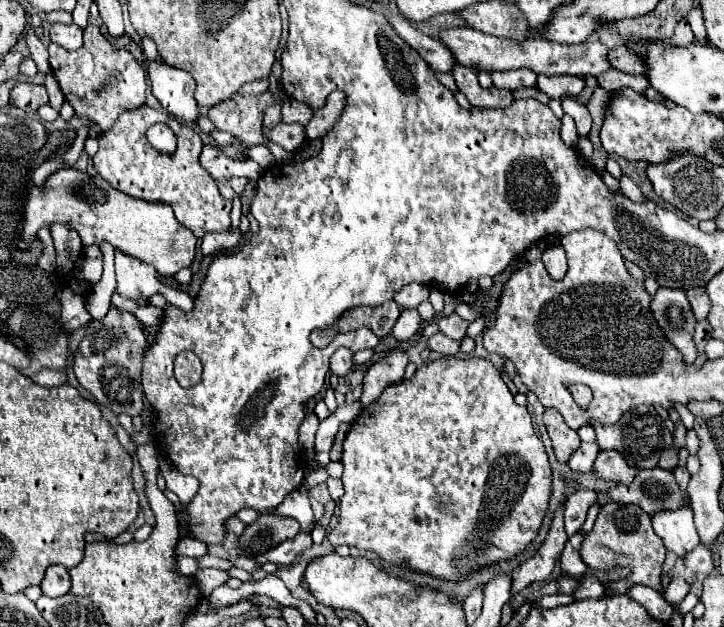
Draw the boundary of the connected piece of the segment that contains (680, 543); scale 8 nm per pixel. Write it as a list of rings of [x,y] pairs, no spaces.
[[[690,508],[678,510],[662,510],[654,512],[652,516],[654,534],[664,542],[664,548],[674,552],[676,556],[684,556],[698,546],[698,534],[692,522]]]

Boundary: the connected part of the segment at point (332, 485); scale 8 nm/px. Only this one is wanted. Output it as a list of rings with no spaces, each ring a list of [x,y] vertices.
[[[328,478],[328,492],[332,496],[334,502],[340,502],[340,498],[344,496],[344,486],[342,486],[342,480],[334,480],[334,478]]]

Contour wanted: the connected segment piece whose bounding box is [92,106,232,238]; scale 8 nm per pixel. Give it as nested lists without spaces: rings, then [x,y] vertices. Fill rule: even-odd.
[[[142,106],[138,110],[122,112],[114,126],[98,136],[98,144],[100,148],[92,158],[94,168],[112,188],[132,198],[142,198],[148,202],[158,200],[172,206],[176,220],[190,228],[196,238],[202,238],[206,232],[230,228],[232,202],[226,202],[220,196],[216,182],[206,176],[206,172],[202,172],[202,166],[198,164],[202,140],[194,128],[180,124],[168,112],[158,112]],[[156,122],[168,124],[176,134],[178,148],[174,154],[160,154],[146,140],[146,130]]]

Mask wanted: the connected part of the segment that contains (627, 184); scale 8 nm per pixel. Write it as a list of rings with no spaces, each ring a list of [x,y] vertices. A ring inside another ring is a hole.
[[[622,174],[622,178],[620,178],[620,190],[622,190],[624,196],[628,196],[634,202],[642,202],[644,200],[644,194],[640,192],[640,188],[626,174]]]

